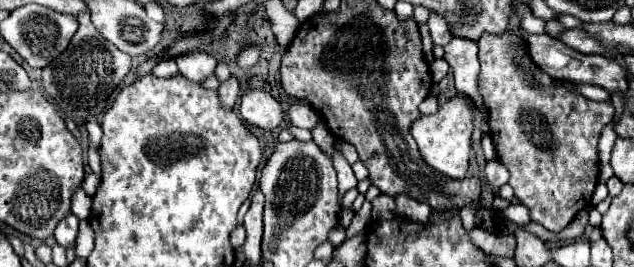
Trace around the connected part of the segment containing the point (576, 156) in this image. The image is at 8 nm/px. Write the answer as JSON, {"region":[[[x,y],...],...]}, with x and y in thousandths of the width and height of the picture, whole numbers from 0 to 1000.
{"region":[[[822,105],[812,112],[812,120],[797,120],[797,127],[790,127],[790,135],[759,135],[759,150],[752,157],[752,165],[756,165],[756,232],[759,232],[756,337],[759,337],[762,367],[765,367],[768,404],[771,404],[771,479],[774,479],[778,539],[781,539],[781,554],[784,554],[784,599],[800,622],[800,637],[803,637],[803,652],[806,652],[803,689],[806,689],[806,704],[812,712],[815,749],[819,749],[825,772],[831,772],[831,779],[838,787],[841,831],[860,846],[863,861],[866,861],[866,854],[885,854],[885,861],[888,861],[888,854],[910,809],[910,794],[916,794],[920,779],[926,779],[929,757],[932,757],[932,727],[935,727],[935,712],[938,712],[942,652],[945,652],[942,524],[945,524],[948,487],[967,449],[970,412],[967,412],[967,397],[957,390],[957,382],[935,382],[935,375],[920,367],[916,352],[910,352],[910,345],[901,337],[901,330],[882,330],[879,307],[875,307],[866,277],[853,270],[853,262],[834,225],[834,210],[831,210],[831,172],[828,172],[828,157],[822,150],[822,135],[825,135],[825,112],[822,112]]]}

